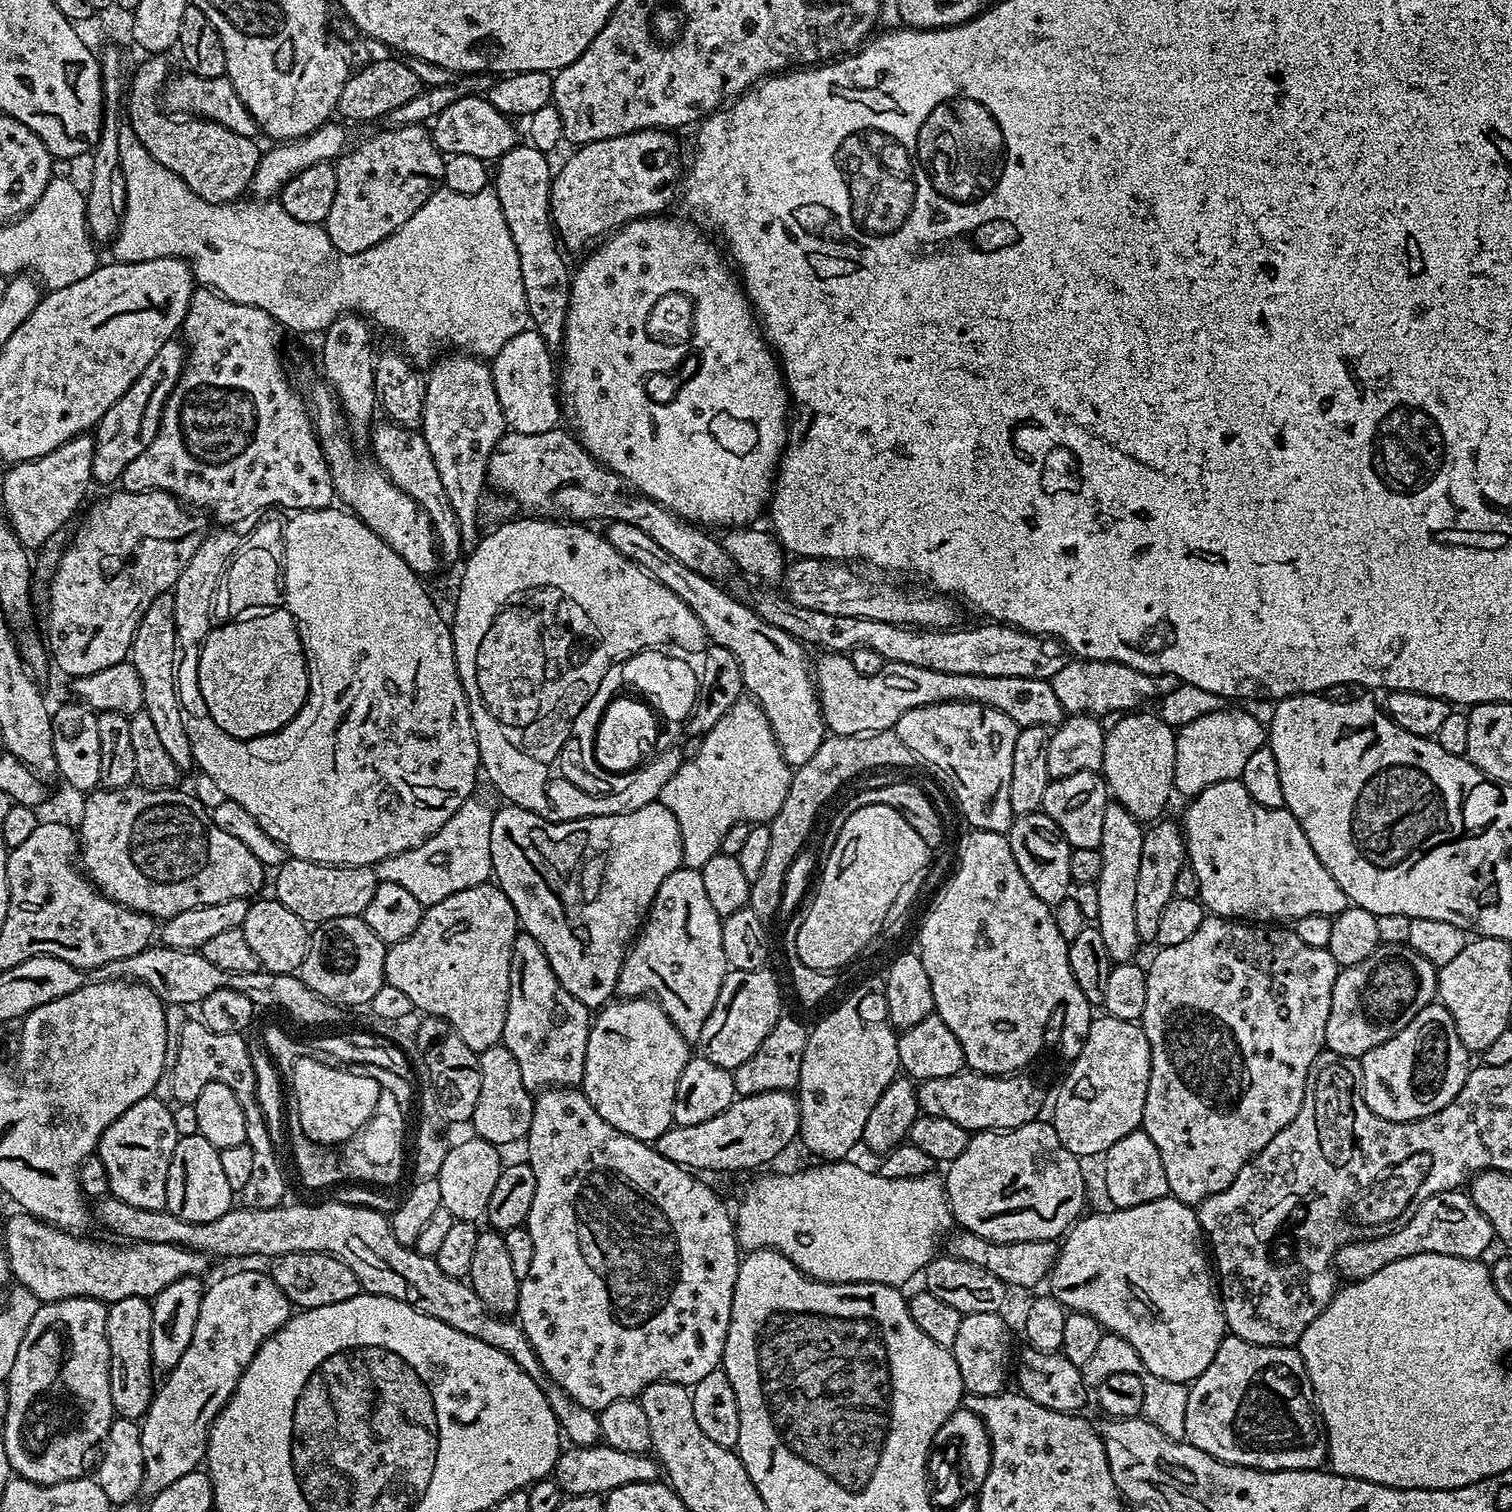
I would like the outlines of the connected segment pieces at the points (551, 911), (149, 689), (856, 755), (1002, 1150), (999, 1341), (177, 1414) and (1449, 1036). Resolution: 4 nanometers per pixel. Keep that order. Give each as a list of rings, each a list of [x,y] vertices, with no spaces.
[[[659,802],[642,806],[642,810],[610,814],[609,816],[578,818],[570,822],[550,822],[530,810],[522,810],[515,806],[503,807],[495,809],[490,826],[490,858],[492,859],[492,876],[495,883],[500,885],[506,898],[510,898],[516,911],[519,927],[527,935],[532,936],[534,942],[538,942],[538,946],[542,946],[546,958],[550,958],[550,966],[554,970],[554,974],[558,974],[558,982],[562,982],[562,986],[566,986],[566,990],[570,990],[570,994],[574,994],[574,998],[578,998],[578,1002],[582,1002],[590,1010],[599,1009],[613,999],[618,974],[624,965],[624,958],[644,921],[648,918],[648,910],[658,894],[658,886],[662,886],[662,882],[666,882],[666,878],[670,878],[670,874],[674,874],[674,870],[678,870],[684,863],[682,830],[678,828],[678,818],[674,818],[674,814],[670,814],[670,810],[666,810],[666,806]]]
[[[163,592],[150,602],[146,614],[142,614],[142,622],[138,622],[138,630],[132,639],[130,662],[134,670],[138,670],[138,678],[142,678],[143,712],[150,714],[154,721],[154,731],[162,746],[169,752],[174,766],[181,770],[193,767],[192,747],[186,734],[186,719],[180,708],[178,673],[176,661],[178,657],[178,637],[176,634],[176,598],[172,592]]]
[[[894,730],[887,732],[870,732],[862,736],[833,736],[829,735],[818,746],[818,754],[810,758],[802,767],[795,769],[792,781],[786,790],[786,802],[782,802],[782,810],[774,814],[772,820],[767,821],[770,830],[770,847],[766,854],[766,862],[758,878],[754,878],[750,886],[748,907],[766,922],[780,912],[784,904],[784,887],[788,884],[788,875],[816,824],[816,815],[824,808],[824,803],[843,786],[847,780],[868,772],[871,768],[912,768],[919,765],[921,758],[898,738]]]
[[[1037,1118],[1031,1120],[1026,1126],[1018,1126],[1007,1130],[993,1130],[990,1132],[978,1132],[969,1135],[966,1150],[962,1150],[962,1154],[958,1154],[958,1158],[954,1158],[948,1165],[948,1173],[943,1173],[942,1179],[944,1189],[948,1195],[948,1205],[952,1211],[953,1221],[963,1231],[973,1232],[982,1238],[994,1241],[995,1244],[1005,1244],[1006,1242],[1034,1242],[1035,1240],[1055,1241],[1056,1236],[1063,1237],[1068,1229],[1081,1219],[1084,1208],[1084,1172],[1080,1169],[1081,1161],[1074,1154],[1070,1154],[1070,1150],[1066,1150],[1066,1146],[1062,1146],[1062,1142],[1058,1142],[1058,1134],[1052,1128],[1051,1123],[1042,1122],[1043,1119]]]
[[[997,1312],[979,1314],[965,1313],[959,1322],[954,1346],[950,1349],[955,1362],[958,1363],[959,1374],[965,1391],[973,1396],[999,1395],[1005,1389],[1006,1378],[1010,1370],[1006,1368],[1010,1352],[1010,1330]]]
[[[232,1272],[221,1280],[210,1283],[204,1289],[202,1306],[198,1310],[198,1322],[194,1326],[194,1338],[190,1338],[190,1346],[186,1346],[186,1354],[178,1358],[178,1366],[163,1377],[164,1385],[155,1389],[152,1405],[140,1424],[140,1441],[142,1442],[142,1466],[144,1467],[145,1497],[157,1496],[170,1482],[178,1482],[186,1474],[197,1471],[205,1463],[208,1455],[208,1431],[216,1421],[224,1403],[238,1386],[246,1366],[254,1358],[254,1354],[293,1316],[294,1305],[278,1290],[271,1275],[264,1272]]]
[[[1430,1003],[1418,1010],[1406,1030],[1398,1030],[1394,1038],[1359,1057],[1366,1106],[1394,1122],[1426,1118],[1460,1093],[1470,1071],[1468,1060],[1470,1053],[1462,1046],[1458,1030],[1454,1030],[1454,1018],[1443,1004]]]

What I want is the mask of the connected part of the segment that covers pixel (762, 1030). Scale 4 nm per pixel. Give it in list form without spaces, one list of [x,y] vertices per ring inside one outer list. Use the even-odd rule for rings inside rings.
[[[767,967],[729,971],[728,977],[722,982],[722,990],[718,990],[718,1002],[714,1002],[714,1010],[710,1010],[706,1026],[702,1026],[698,1047],[703,1059],[729,1070],[742,1066],[742,1062],[746,1062],[746,1058],[750,1058],[750,1054],[762,1046],[766,1034],[774,1030],[782,1015],[780,984],[775,974],[768,971]]]

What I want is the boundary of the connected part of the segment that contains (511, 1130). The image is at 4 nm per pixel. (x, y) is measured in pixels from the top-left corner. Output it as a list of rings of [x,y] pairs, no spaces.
[[[503,1043],[490,1046],[478,1055],[482,1090],[478,1090],[478,1106],[474,1106],[474,1114],[470,1121],[470,1128],[473,1128],[471,1131],[497,1146],[516,1144],[519,1140],[521,1143],[530,1130],[536,1101],[526,1082],[522,1082],[522,1070],[518,1070],[518,1061]]]

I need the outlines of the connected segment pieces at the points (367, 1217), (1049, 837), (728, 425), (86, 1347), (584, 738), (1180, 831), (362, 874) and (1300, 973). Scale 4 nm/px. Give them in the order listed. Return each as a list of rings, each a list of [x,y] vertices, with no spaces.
[[[111,1194],[101,1196],[94,1204],[94,1220],[108,1232],[120,1236],[121,1241],[149,1244],[166,1242],[189,1248],[202,1255],[215,1256],[281,1256],[291,1252],[325,1252],[350,1266],[358,1278],[361,1289],[373,1296],[394,1298],[398,1302],[413,1305],[422,1314],[438,1318],[462,1334],[470,1334],[494,1350],[502,1350],[542,1390],[554,1418],[560,1424],[563,1439],[577,1448],[589,1447],[600,1440],[600,1417],[588,1408],[578,1406],[554,1378],[544,1372],[534,1354],[534,1346],[526,1338],[519,1323],[501,1318],[484,1307],[482,1298],[472,1285],[458,1276],[442,1274],[438,1262],[431,1256],[418,1254],[415,1247],[398,1242],[394,1238],[391,1219],[363,1208],[360,1204],[291,1204],[285,1202],[278,1208],[245,1208],[233,1206],[222,1218],[214,1222],[186,1222],[174,1213],[159,1208],[142,1210],[122,1202]]]
[[[1043,810],[1031,812],[1013,819],[1006,833],[1010,842],[1010,850],[1014,850],[1014,862],[1018,862],[1018,870],[1022,870],[1022,878],[1026,878],[1030,890],[1042,898],[1049,906],[1062,902],[1071,893],[1074,885],[1070,874],[1070,854],[1072,847],[1066,842],[1058,822],[1050,818]]]
[[[668,215],[646,216],[617,228],[583,257],[585,260],[581,262],[577,272],[575,269],[571,273],[572,289],[562,345],[564,361],[560,360],[558,364],[558,388],[562,393],[567,415],[568,412],[572,415],[571,427],[580,445],[598,463],[631,484],[635,491],[664,505],[689,524],[713,524],[719,530],[729,526],[748,526],[756,522],[763,508],[765,511],[769,507],[774,491],[774,477],[777,475],[784,449],[790,443],[788,385],[782,365],[772,351],[748,295],[744,293],[741,281],[730,267],[725,253],[721,249],[720,253],[714,245],[708,244],[707,238],[703,236],[705,233],[695,223],[687,219],[675,220]]]
[[[85,1296],[70,1298],[69,1300],[49,1300],[41,1303],[38,1314],[34,1314],[34,1322],[30,1322],[30,1330],[26,1330],[26,1338],[22,1338],[22,1346],[18,1346],[18,1358],[14,1358],[14,1366],[10,1370],[6,1381],[8,1405],[2,1413],[4,1419],[4,1440],[2,1447],[6,1450],[9,1469],[17,1477],[28,1479],[36,1484],[52,1485],[67,1480],[87,1477],[98,1463],[98,1453],[101,1451],[104,1440],[114,1419],[112,1403],[110,1402],[110,1378],[108,1371],[112,1365],[110,1346],[106,1334],[107,1307],[102,1300],[91,1300]]]
[[[617,662],[610,666],[601,688],[596,690],[583,710],[574,719],[574,724],[570,730],[570,736],[566,738],[563,748],[558,756],[557,768],[563,774],[566,781],[574,786],[578,786],[584,793],[594,794],[595,796],[607,796],[609,793],[621,793],[622,790],[630,788],[631,783],[635,781],[633,771],[628,772],[610,772],[596,764],[594,742],[597,733],[597,726],[601,722],[602,714],[606,706],[619,691],[619,678],[623,674],[623,663]]]
[[[1161,818],[1144,833],[1142,842],[1142,862],[1138,866],[1138,894],[1134,898],[1134,922],[1137,923],[1141,943],[1155,943],[1159,919],[1166,910],[1166,905],[1176,894],[1178,874],[1186,866],[1184,829],[1169,818]]]
[[[285,859],[275,869],[276,892],[274,899],[282,902],[286,910],[298,914],[309,926],[330,922],[330,918],[363,917],[377,886],[375,867],[351,868],[345,864],[315,864],[309,860]]]
[[[1215,914],[1205,915],[1202,926],[1194,930],[1186,942],[1178,942],[1178,946],[1166,946],[1157,951],[1152,965],[1146,971],[1146,1010],[1142,1017],[1142,1027],[1150,1042],[1152,1069],[1150,1070],[1150,1086],[1146,1090],[1146,1106],[1142,1131],[1148,1135],[1150,1142],[1158,1146],[1158,1154],[1162,1158],[1162,1170],[1166,1170],[1166,1182],[1172,1197],[1184,1204],[1198,1206],[1210,1194],[1218,1194],[1218,1190],[1226,1190],[1234,1178],[1238,1178],[1238,1170],[1246,1166],[1246,1162],[1260,1153],[1298,1114],[1304,1097],[1304,1087],[1308,1071],[1316,1055],[1324,1048],[1324,1031],[1326,1018],[1330,1018],[1330,994],[1336,981],[1338,965],[1327,948],[1306,946],[1302,938],[1298,938],[1295,930],[1288,926],[1257,926],[1252,922],[1241,922],[1227,916]]]

